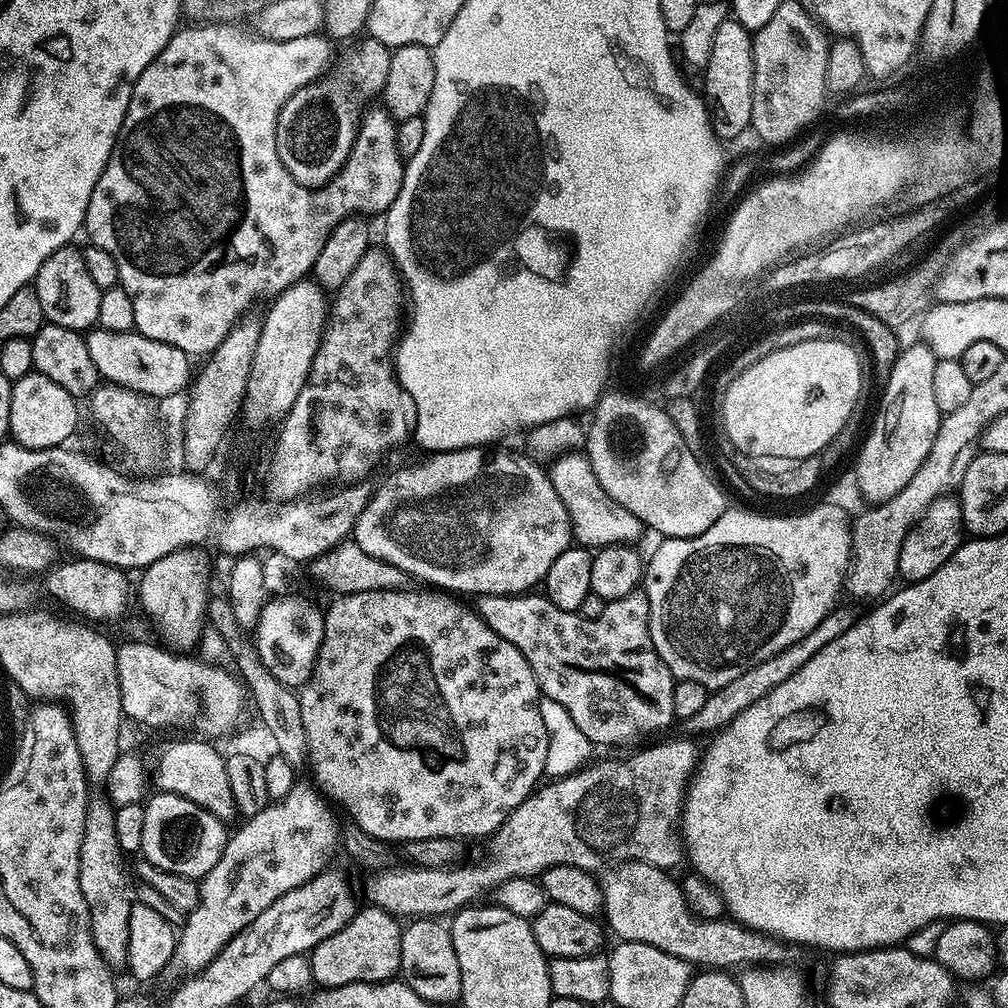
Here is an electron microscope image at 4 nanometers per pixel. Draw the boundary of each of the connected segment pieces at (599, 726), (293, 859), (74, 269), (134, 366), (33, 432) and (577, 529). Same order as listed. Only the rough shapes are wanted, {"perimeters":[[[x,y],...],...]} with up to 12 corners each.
{"perimeters":[[[547,595],[474,611],[593,746],[674,724],[648,598],[596,620]],[[294,790],[247,817],[199,881],[171,967],[205,968],[325,871],[338,820]],[[79,247],[54,250],[34,287],[47,323],[96,324],[102,290]],[[135,330],[84,336],[107,383],[149,398],[189,387],[189,356]],[[33,370],[12,381],[11,439],[42,450],[69,443],[77,397]],[[587,455],[547,469],[589,550],[636,542],[644,524],[602,490]]]}

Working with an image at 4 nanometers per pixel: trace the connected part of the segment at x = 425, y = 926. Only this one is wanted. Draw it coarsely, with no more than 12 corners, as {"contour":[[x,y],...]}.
{"contour":[[416,918],[400,934],[403,983],[434,1006],[459,1001],[452,929]]}

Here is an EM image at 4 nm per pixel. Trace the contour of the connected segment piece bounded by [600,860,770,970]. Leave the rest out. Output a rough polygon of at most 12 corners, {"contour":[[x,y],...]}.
{"contour":[[629,860],[600,880],[621,941],[712,970],[767,961],[765,933],[697,916],[681,881]]}

